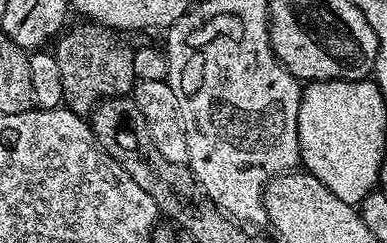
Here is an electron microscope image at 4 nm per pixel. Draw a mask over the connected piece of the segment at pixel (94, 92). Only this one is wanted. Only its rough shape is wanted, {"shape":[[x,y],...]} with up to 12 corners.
{"shape":[[88,20],[56,39],[64,105],[132,95],[133,50]]}

